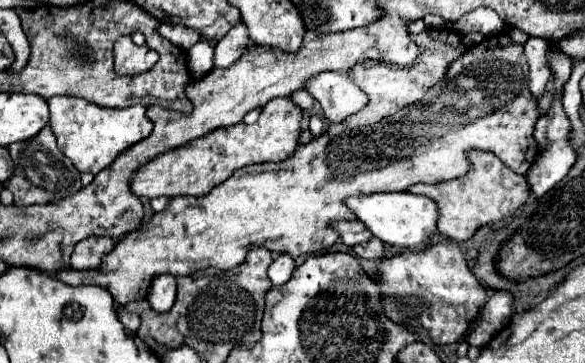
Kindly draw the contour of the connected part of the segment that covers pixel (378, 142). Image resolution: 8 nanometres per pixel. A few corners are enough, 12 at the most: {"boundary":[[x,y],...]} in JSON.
{"boundary":[[485,37],[401,117],[329,125],[285,161],[175,197],[97,271],[153,277],[293,257],[357,219],[347,197],[539,155],[523,45]]}

